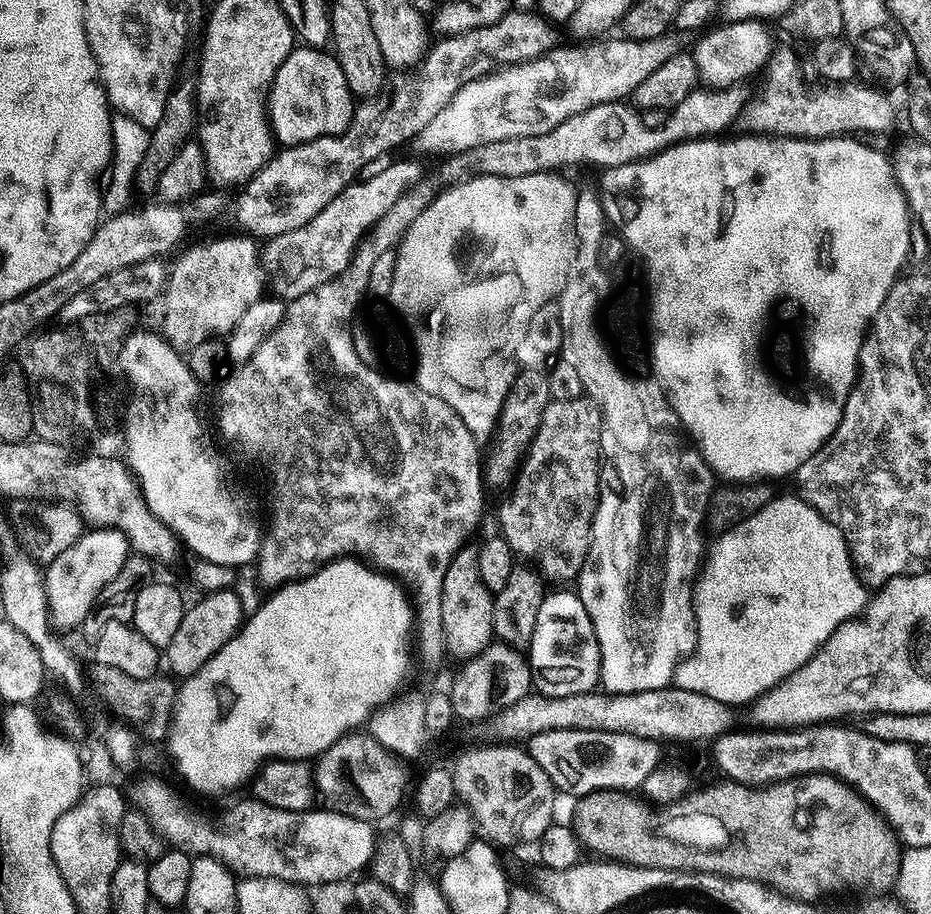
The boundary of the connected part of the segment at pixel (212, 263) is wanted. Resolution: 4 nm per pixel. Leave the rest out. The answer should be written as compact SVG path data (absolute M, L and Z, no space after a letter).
M240 235L244 236L220 236L217 240L192 244L170 264L168 286L162 297L164 321L161 322L159 331L166 343L178 352L187 354L202 342L228 334L242 314L265 295L264 268L260 265L260 252L255 244L257 241L251 235Z

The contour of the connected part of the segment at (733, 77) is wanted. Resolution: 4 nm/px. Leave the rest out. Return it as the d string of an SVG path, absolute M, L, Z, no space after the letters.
M733 20L725 23L721 28L713 27L705 31L699 37L701 40L697 42L696 48L694 47L700 79L710 88L728 88L732 84L744 84L747 76L754 75L759 68L760 71L767 69L768 60L774 51L772 32L765 21Z

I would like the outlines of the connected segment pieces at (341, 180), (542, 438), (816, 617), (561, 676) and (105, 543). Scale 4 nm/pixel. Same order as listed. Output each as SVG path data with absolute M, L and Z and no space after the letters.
M516 15L520 16L503 16L494 22L494 26L482 26L482 30L437 39L418 64L389 71L379 93L361 99L355 105L344 132L306 141L305 144L281 147L243 185L244 193L237 202L235 199L234 212L236 208L236 220L244 227L241 229L257 237L271 238L298 230L298 226L306 226L318 210L326 210L326 206L342 194L344 187L357 179L366 162L373 161L378 154L395 153L395 148L407 140L415 141L430 118L434 118L434 114L438 114L438 110L442 110L442 106L446 106L464 84L501 66L537 60L549 53L554 38L549 21L543 18L527 20L524 17L527 15Z
M587 398L578 400L552 400L546 406L545 413L542 414L541 424L538 426L535 434L531 436L531 441L527 445L526 455L522 460L522 467L525 472L520 472L516 476L516 489L509 494L504 500L504 505L500 508L500 528L499 535L504 537L504 541L512 548L513 553L521 561L529 560L530 563L536 564L535 571L541 577L552 583L552 586L564 586L567 580L575 581L580 575L580 567L584 565L584 559L588 557L588 539L592 536L592 516L596 512L596 497L600 486L600 410Z
M777 495L775 500L762 506L762 510L758 510L758 514L750 514L750 518L738 522L733 528L727 528L715 539L716 541L713 544L711 541L710 547L707 549L706 559L692 589L692 609L696 615L696 649L687 660L682 661L676 667L674 684L677 688L694 694L702 694L706 698L729 706L735 706L735 704L748 706L764 692L769 692L775 684L781 684L788 676L794 674L827 643L840 626L847 623L848 620L857 619L868 606L870 592L864 581L860 579L860 573L857 572L855 564L852 563L852 555L842 530L838 530L838 526L826 522L826 518L822 518L822 514L818 514L818 510L811 508L807 502L800 499L799 495Z
M552 590L547 593L538 610L538 622L534 622L534 638L528 643L526 659L532 671L532 685L539 695L566 698L574 694L593 691L600 681L600 651L593 634L592 623L575 591Z
M93 527L74 542L58 558L54 558L43 569L44 589L48 599L48 615L53 625L60 628L79 629L84 623L86 614L90 614L90 606L98 598L98 594L114 578L118 578L118 570L122 570L122 562L130 554L128 539L119 528Z

